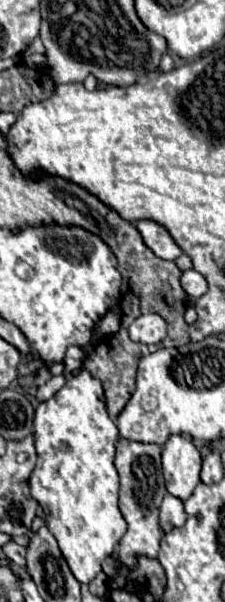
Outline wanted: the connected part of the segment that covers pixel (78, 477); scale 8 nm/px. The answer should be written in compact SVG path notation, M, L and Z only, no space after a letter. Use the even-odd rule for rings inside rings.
M87 371L79 373L79 387L75 387L75 377L69 379L53 399L39 403L35 411L35 447L37 447L37 465L31 473L29 487L31 495L39 501L47 513L47 527L55 535L59 549L71 567L79 583L91 583L93 577L101 571L101 563L115 551L119 539L127 531L127 523L117 507L119 477L113 465L115 457L115 437L119 437L117 425L107 415L101 383Z

